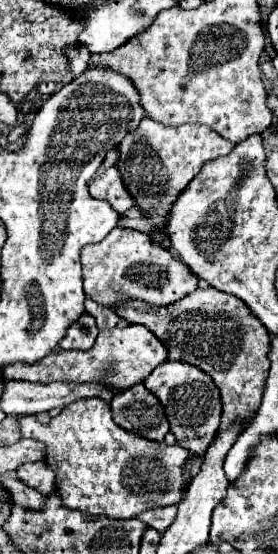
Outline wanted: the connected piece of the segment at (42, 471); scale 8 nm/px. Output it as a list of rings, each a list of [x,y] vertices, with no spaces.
[[[32,461],[24,463],[16,469],[16,475],[20,481],[24,481],[28,487],[50,495],[54,491],[54,471],[44,461]]]

